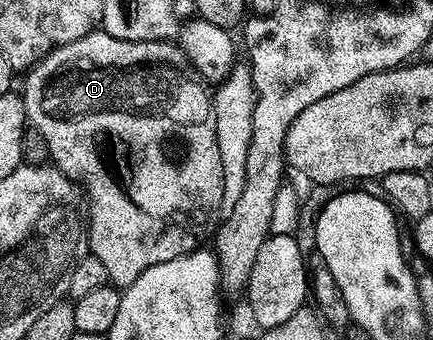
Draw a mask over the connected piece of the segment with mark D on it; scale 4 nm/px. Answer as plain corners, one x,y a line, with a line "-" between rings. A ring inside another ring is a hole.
96,28
90,34
81,36
81,40
73,40
69,44
51,50
40,62
36,62
30,70
26,71
24,78
27,79
23,82
21,97
25,104
28,123
34,130
41,132
41,136
45,136
45,144
49,144
50,161
53,165
61,173
78,180
85,189
85,196
89,201
89,250
97,256
97,260
101,260
101,264
105,264
105,272
110,285
125,288
133,284
133,280
137,280
137,276
141,276
145,268
153,264
165,264
165,260
177,260
177,256
182,254
191,254
206,243
203,242
206,238
208,241
225,206
222,192
225,183
222,175
221,153
217,148
217,128
214,122
212,95
209,90
207,92
208,87
196,77
195,68
187,59
187,51
182,45
174,41
117,40
117,36
109,36
101,28
-
170,138
176,138
181,145
187,146
187,159
180,166
171,162
166,148
163,147
163,142
169,141

